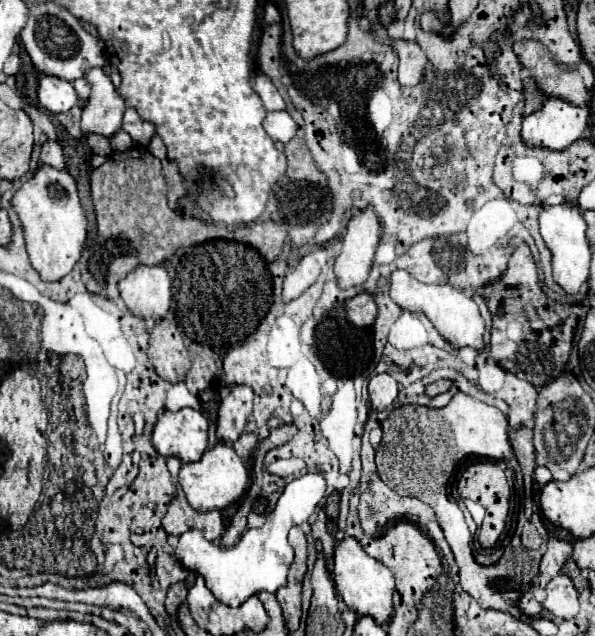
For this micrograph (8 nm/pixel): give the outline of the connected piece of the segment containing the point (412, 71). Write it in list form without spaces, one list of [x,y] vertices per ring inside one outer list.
[[[394,41],[394,51],[398,53],[400,67],[398,67],[398,81],[406,87],[414,87],[424,77],[424,67],[428,63],[424,51],[416,41]]]

